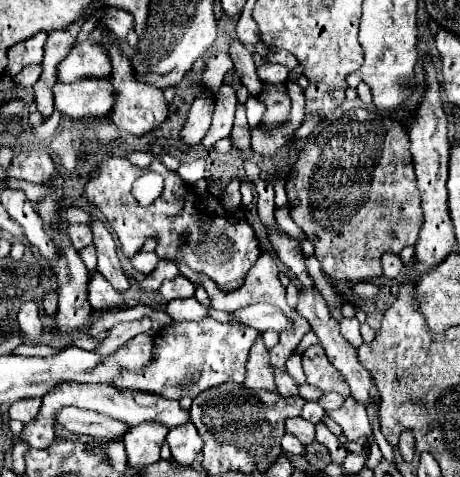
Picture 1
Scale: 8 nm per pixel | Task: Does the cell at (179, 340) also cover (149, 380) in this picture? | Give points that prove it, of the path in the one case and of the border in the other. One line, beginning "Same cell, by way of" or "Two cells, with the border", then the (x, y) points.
Same cell, by way of (167, 360)

